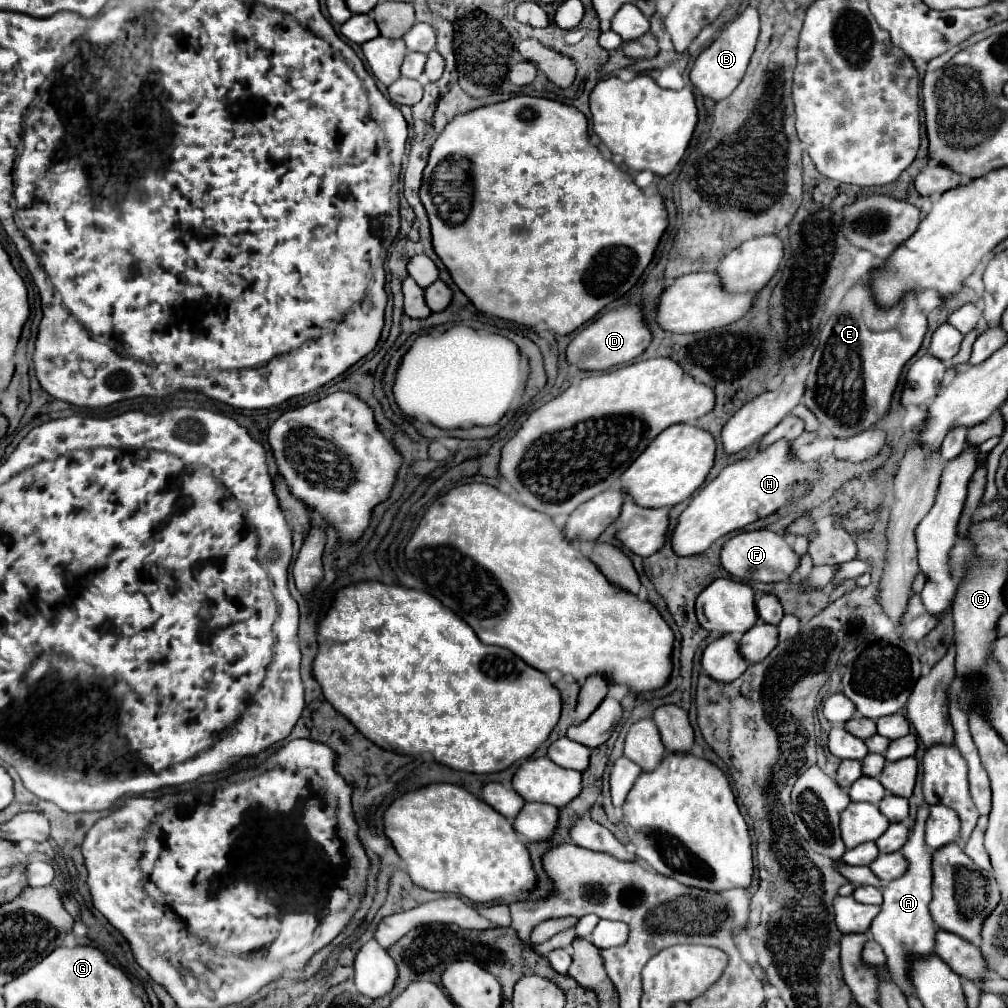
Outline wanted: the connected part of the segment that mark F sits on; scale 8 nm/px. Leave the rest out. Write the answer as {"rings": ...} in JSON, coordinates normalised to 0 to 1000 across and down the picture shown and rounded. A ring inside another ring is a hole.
{"rings":[[[763,525],[755,527],[741,527],[741,529],[731,529],[725,533],[717,545],[715,545],[715,561],[729,572],[735,574],[751,574],[757,578],[771,578],[771,576],[781,576],[795,561],[795,553],[787,547],[785,539],[773,529],[767,529]]]}

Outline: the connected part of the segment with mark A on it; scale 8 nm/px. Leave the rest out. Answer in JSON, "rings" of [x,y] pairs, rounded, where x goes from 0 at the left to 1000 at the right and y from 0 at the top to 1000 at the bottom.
{"rings":[[[920,797],[912,803],[910,814],[906,820],[906,826],[902,828],[902,834],[894,842],[896,848],[902,854],[902,862],[896,870],[884,874],[876,882],[876,898],[874,906],[864,916],[864,930],[876,939],[880,947],[880,961],[886,971],[886,975],[898,985],[906,985],[906,977],[902,971],[902,957],[906,949],[918,949],[926,945],[928,938],[928,914],[922,908],[922,896],[924,896],[924,844],[916,836],[916,816],[920,813]]]}

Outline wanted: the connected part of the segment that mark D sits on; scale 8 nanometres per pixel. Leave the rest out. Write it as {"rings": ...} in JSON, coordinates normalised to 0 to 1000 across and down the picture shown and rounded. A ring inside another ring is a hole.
{"rings":[[[628,301],[628,303],[616,303],[612,307],[606,307],[592,314],[588,320],[584,320],[572,334],[564,340],[563,344],[563,358],[572,362],[574,366],[604,366],[608,362],[624,360],[632,356],[646,340],[646,328],[640,320],[638,313],[638,303]]]}

